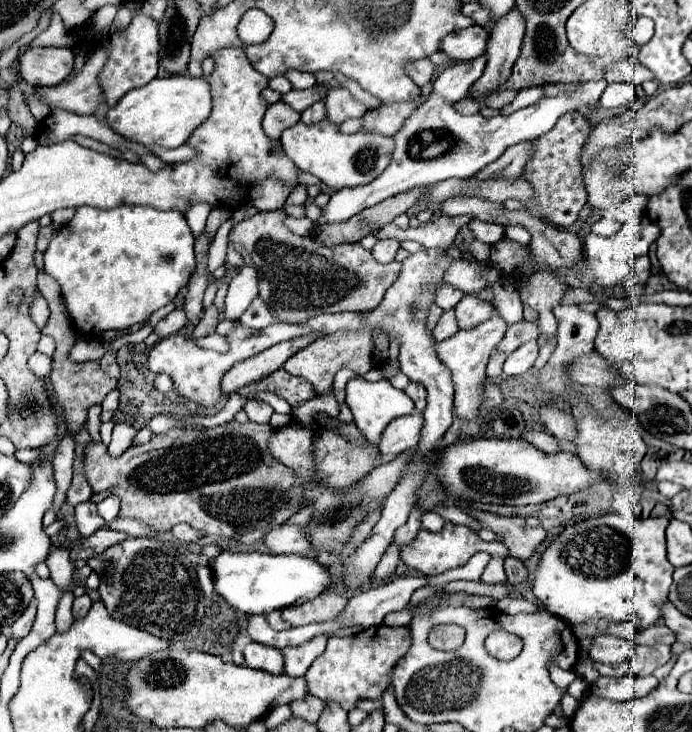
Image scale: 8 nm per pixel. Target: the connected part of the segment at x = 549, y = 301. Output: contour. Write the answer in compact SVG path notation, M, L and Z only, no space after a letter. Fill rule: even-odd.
M533 273L527 283L519 289L521 301L539 313L539 327L543 335L553 335L557 331L557 319L551 309L561 303L567 283L555 273Z

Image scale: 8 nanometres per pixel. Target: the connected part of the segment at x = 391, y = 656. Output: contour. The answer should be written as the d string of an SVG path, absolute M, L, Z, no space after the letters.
M379 625L379 627L369 627L369 629L365 629L353 637L335 637L333 635L327 641L327 649L313 661L313 665L305 673L307 689L311 695L315 695L319 699L339 701L345 711L351 711L359 699L379 699L389 685L389 671L407 653L409 645L411 645L411 635L407 633L407 627Z

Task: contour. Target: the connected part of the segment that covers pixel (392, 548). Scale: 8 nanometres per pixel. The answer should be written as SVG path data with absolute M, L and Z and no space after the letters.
M393 542L389 545L374 572L375 578L384 579L394 574L400 561L400 549Z

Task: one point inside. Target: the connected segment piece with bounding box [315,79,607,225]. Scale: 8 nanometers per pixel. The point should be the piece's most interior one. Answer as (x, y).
(437, 143)

